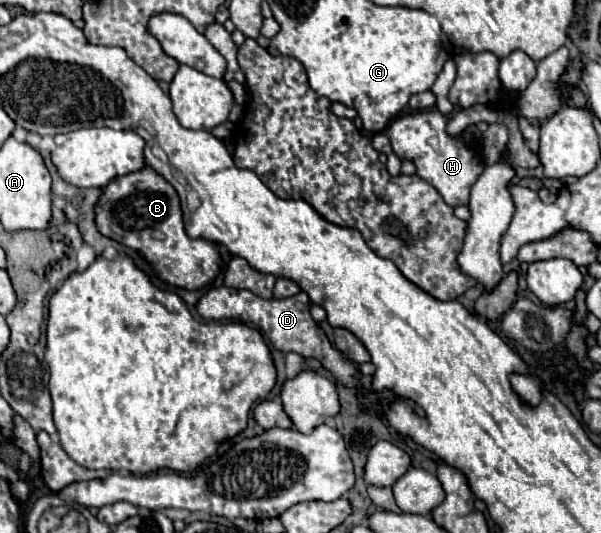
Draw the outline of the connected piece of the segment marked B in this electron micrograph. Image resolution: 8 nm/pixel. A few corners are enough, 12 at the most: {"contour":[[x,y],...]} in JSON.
{"contour":[[149,167],[109,181],[101,235],[195,291],[219,247],[187,237],[177,191]]}

